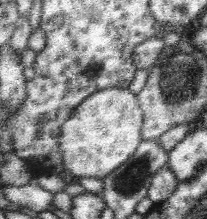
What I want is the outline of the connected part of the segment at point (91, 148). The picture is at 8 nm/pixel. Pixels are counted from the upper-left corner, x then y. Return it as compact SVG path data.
M113 87L96 92L64 124L61 148L66 168L71 175L79 178L91 176L104 179L109 176L139 150L144 141L145 119L138 94L129 87Z

